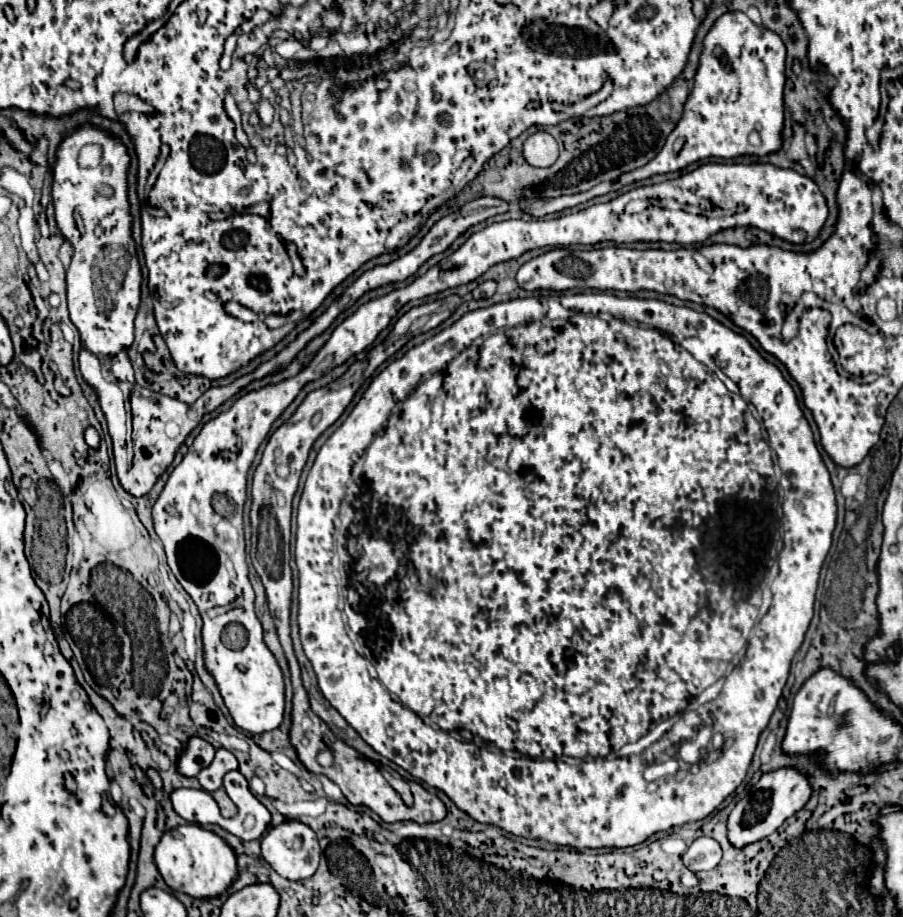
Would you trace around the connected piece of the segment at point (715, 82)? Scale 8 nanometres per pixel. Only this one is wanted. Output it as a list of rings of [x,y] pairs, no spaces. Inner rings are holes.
[[[744,12],[722,14],[712,24],[702,42],[700,64],[694,76],[692,92],[688,94],[688,104],[684,104],[682,118],[678,120],[676,128],[668,134],[672,138],[668,138],[668,142],[656,154],[656,158],[652,158],[644,168],[636,168],[636,172],[626,172],[614,182],[602,182],[588,192],[580,192],[574,196],[560,196],[554,200],[534,200],[526,206],[526,212],[534,214],[536,218],[562,212],[566,208],[588,202],[594,196],[620,190],[620,186],[650,178],[654,174],[676,172],[696,160],[704,160],[710,156],[736,158],[744,154],[766,156],[770,152],[776,152],[782,144],[782,120],[784,120],[782,92],[786,80],[784,58],[786,58],[784,42],[774,32],[766,32],[766,28],[754,24]],[[752,132],[758,132],[760,146],[748,142],[748,136]]]

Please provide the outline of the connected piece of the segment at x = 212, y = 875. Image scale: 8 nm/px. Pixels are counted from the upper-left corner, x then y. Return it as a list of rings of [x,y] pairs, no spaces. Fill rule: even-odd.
[[[186,824],[170,832],[164,832],[162,840],[156,846],[154,860],[164,882],[172,890],[184,892],[192,898],[216,898],[224,894],[238,878],[234,848],[228,846],[224,838],[200,828],[198,824]]]

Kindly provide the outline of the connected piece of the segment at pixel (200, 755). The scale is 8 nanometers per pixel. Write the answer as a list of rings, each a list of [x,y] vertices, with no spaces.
[[[192,736],[188,738],[184,750],[178,754],[178,762],[176,762],[176,770],[186,776],[186,778],[192,778],[196,776],[202,768],[210,766],[210,762],[214,760],[214,752],[216,748],[212,748],[210,742],[198,738],[198,736]]]

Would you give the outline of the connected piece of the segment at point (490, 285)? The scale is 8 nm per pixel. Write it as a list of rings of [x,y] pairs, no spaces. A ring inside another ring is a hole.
[[[482,282],[476,290],[474,290],[474,300],[480,300],[480,298],[490,298],[492,294],[496,292],[496,282]]]

